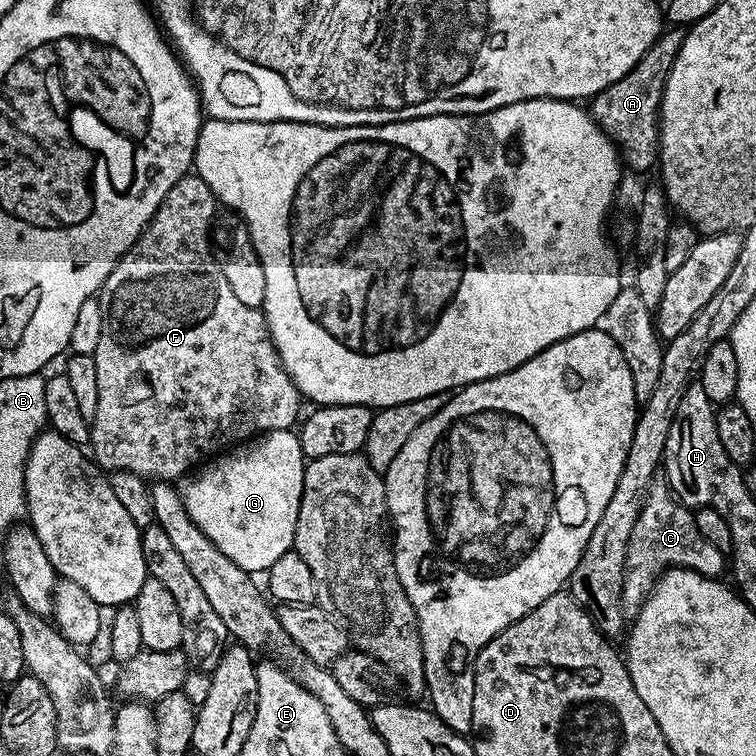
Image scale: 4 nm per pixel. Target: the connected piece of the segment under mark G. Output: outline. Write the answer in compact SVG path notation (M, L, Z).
M292 430L265 432L253 439L250 446L237 447L235 452L236 456L221 455L220 464L205 463L200 470L204 472L197 471L196 480L185 479L178 491L186 514L190 514L190 518L206 534L206 538L210 538L210 542L214 542L214 546L218 546L218 550L222 550L222 554L230 558L230 562L238 562L238 566L242 566L242 570L247 572L264 574L270 566L274 566L274 562L278 562L278 558L282 558L282 554L293 551L294 548L292 533L298 522L302 487L300 437Z

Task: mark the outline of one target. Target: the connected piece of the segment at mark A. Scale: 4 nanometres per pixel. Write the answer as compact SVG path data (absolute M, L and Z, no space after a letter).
M672 26L661 32L660 36L638 58L634 70L618 82L606 86L597 96L591 97L590 115L592 121L600 125L601 130L609 136L616 145L621 161L628 164L636 172L648 172L657 167L660 154L660 103L664 93L664 83L674 66L674 58L678 58L678 50L682 50L685 29Z

